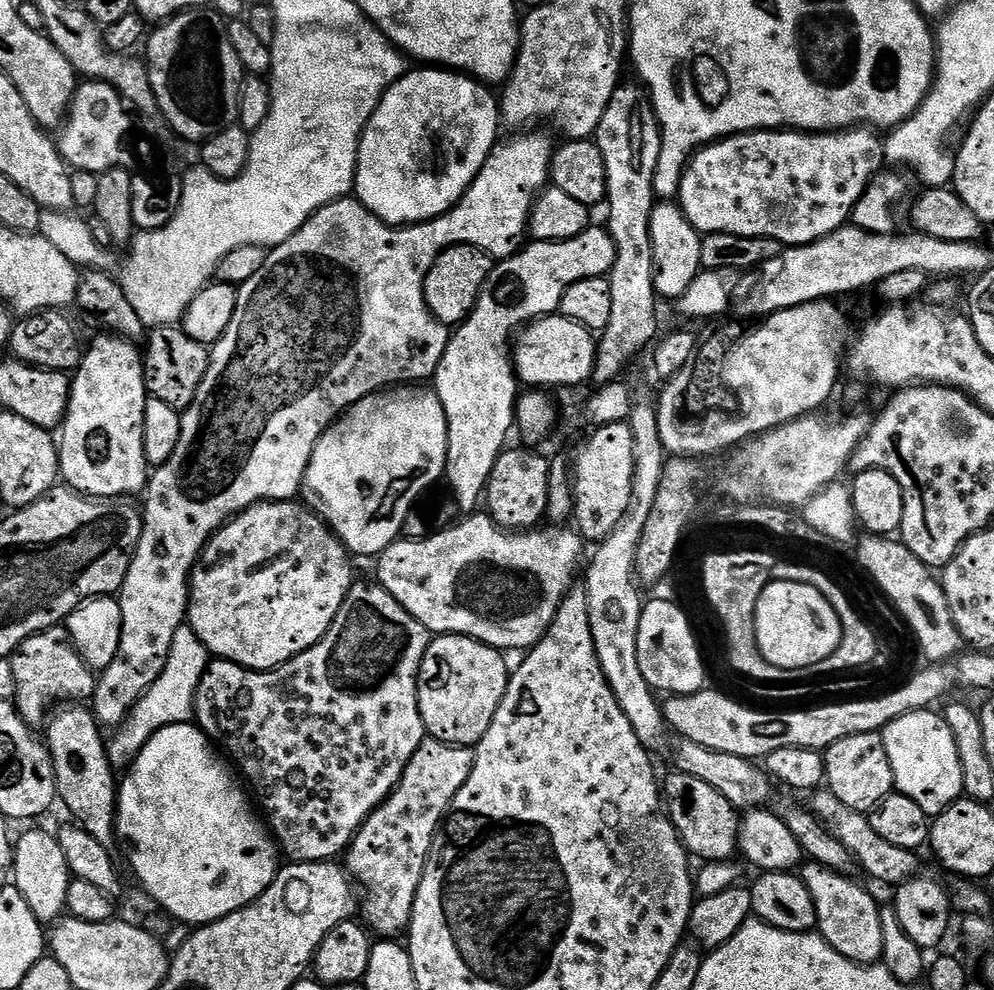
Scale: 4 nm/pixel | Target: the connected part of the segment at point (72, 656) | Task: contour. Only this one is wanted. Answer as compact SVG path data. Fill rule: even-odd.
M67 627L48 628L45 632L26 638L26 642L19 644L10 659L16 687L14 703L20 717L29 726L43 725L57 702L88 702L96 694L97 673L89 668L70 642Z

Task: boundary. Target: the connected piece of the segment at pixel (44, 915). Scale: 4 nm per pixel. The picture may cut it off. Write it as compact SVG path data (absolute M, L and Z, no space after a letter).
M32 828L29 832L24 832L14 844L12 854L12 871L14 877L14 887L22 890L22 898L26 898L26 903L30 905L30 910L34 910L34 918L38 918L41 924L52 926L57 923L65 915L68 903L66 902L66 894L70 890L74 879L72 871L68 868L66 862L66 854L62 854L62 846L59 839L55 835L52 836L48 832L43 832L40 828Z

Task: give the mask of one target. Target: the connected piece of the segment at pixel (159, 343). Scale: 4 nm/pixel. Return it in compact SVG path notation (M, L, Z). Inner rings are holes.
M180 326L153 328L147 340L148 352L146 348L142 359L149 397L166 402L166 406L177 410L189 408L198 394L198 386L202 386L202 378L206 378L209 349L194 342L194 338L190 338L190 334L186 334Z

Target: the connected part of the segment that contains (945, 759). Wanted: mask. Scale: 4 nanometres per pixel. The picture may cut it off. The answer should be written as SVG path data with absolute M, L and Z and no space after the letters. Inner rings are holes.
M925 710L906 714L885 726L882 735L886 754L890 758L895 791L918 802L918 806L922 806L929 818L942 815L955 800L964 796L958 746L950 726L939 711Z

